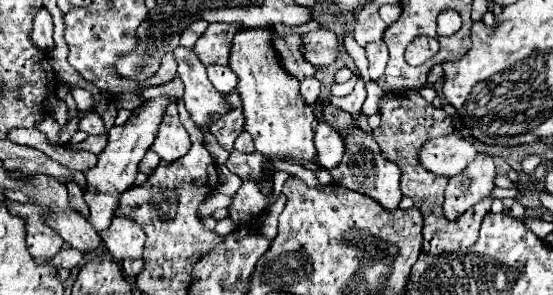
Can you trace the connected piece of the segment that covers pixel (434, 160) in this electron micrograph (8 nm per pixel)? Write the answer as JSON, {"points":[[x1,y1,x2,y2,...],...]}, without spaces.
{"points":[[456,133,430,139,418,153,420,165,440,177,454,177,476,157,476,147]]}

